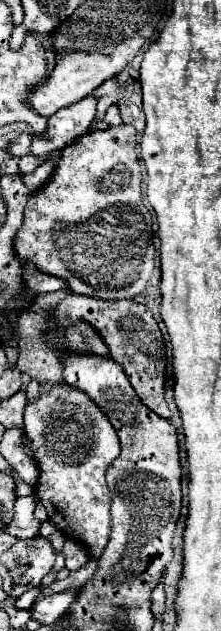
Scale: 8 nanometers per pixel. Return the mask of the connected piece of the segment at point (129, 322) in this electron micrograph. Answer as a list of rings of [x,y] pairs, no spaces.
[[[68,293],[56,307],[50,309],[50,315],[62,327],[74,325],[74,323],[78,323],[78,319],[92,325],[98,331],[98,335],[102,337],[102,341],[106,343],[110,357],[124,367],[124,373],[128,375],[130,385],[134,387],[140,401],[156,415],[160,415],[164,419],[170,417],[170,409],[164,401],[164,383],[166,383],[164,341],[162,341],[158,323],[154,321],[154,317],[146,305],[140,305],[132,299],[104,301],[104,299],[96,299],[96,297]]]

